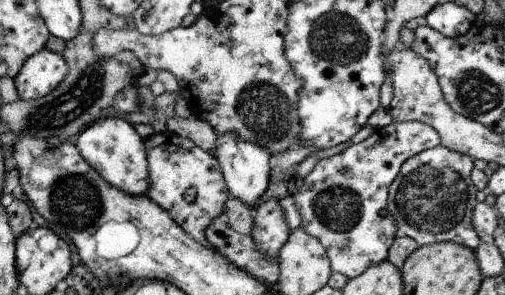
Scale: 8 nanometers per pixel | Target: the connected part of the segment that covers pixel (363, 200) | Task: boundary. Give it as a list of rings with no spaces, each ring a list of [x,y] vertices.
[[[417,121],[392,122],[360,143],[352,144],[339,154],[323,158],[303,179],[295,199],[302,221],[300,228],[314,236],[326,248],[331,271],[343,273],[348,279],[358,277],[367,267],[387,259],[390,246],[397,235],[397,223],[388,211],[390,184],[398,175],[402,164],[421,151],[440,144],[438,132],[428,124]]]

